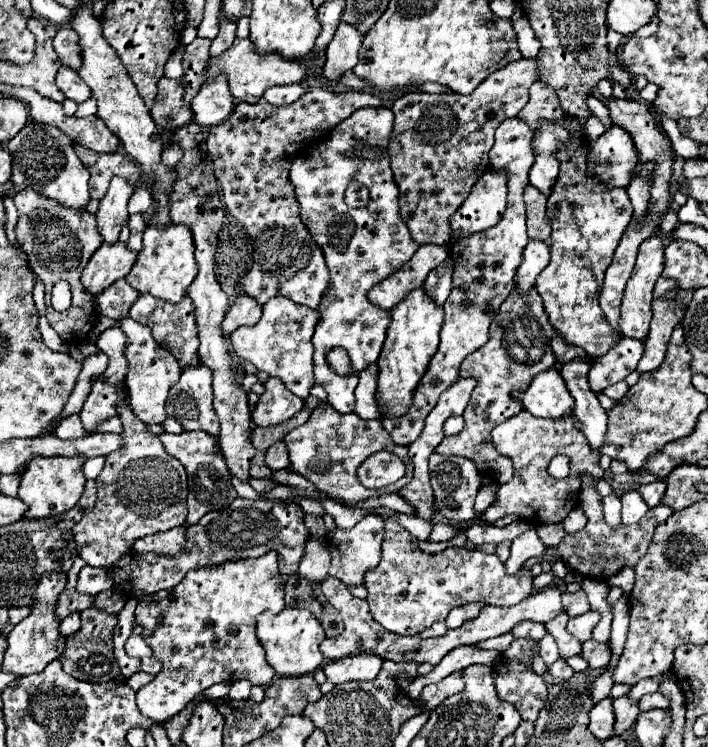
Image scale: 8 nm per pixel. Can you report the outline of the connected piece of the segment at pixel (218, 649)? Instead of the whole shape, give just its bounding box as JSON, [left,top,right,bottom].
[135,552,285,722]

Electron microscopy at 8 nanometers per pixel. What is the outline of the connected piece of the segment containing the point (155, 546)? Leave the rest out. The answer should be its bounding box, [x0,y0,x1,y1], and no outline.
[133,526,185,554]

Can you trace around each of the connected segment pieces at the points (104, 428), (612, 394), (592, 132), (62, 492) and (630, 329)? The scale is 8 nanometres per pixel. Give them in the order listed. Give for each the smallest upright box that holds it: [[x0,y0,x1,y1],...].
[[97,417,123,434],[603,382,629,402],[585,116,605,142],[19,456,85,518],[619,236,665,340]]

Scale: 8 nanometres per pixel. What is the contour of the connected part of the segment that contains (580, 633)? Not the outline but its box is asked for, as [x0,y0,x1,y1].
[567,612,599,642]

